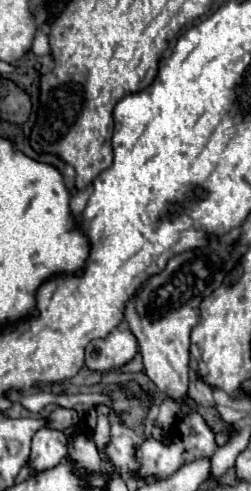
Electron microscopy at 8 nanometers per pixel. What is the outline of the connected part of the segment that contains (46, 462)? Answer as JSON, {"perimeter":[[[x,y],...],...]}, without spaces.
{"perimeter":[[[42,428],[32,438],[32,454],[28,460],[30,470],[44,472],[48,468],[54,468],[56,464],[60,464],[60,460],[64,460],[66,454],[66,436],[62,432]]]}

